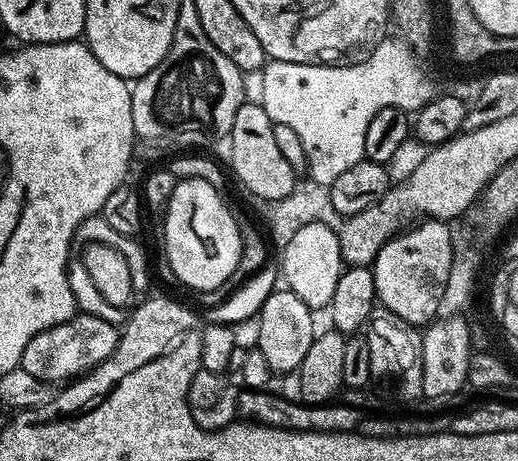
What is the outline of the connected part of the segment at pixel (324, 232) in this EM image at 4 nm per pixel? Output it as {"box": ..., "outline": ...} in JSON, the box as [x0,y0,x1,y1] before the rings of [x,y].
{"box":[280,220,344,310],"outline":[[[317,220],[300,226],[292,238],[288,238],[281,245],[282,264],[280,263],[280,276],[286,284],[285,287],[300,302],[304,302],[312,310],[329,309],[332,294],[336,294],[336,282],[340,282],[344,271],[344,261],[337,231],[329,223]]]}

